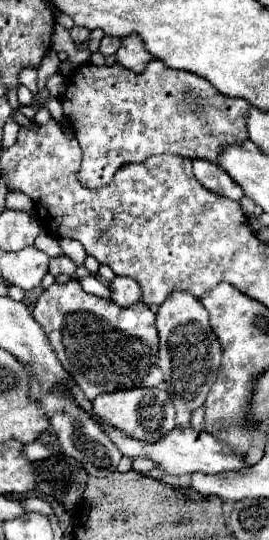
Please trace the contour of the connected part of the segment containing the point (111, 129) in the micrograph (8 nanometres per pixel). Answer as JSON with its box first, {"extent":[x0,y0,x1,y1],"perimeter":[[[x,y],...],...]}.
{"extent":[61,60,251,190],"perimeter":[[[151,60],[143,74],[135,74],[119,62],[111,66],[83,64],[71,76],[67,90],[61,96],[61,106],[83,150],[83,162],[79,170],[81,184],[91,190],[107,186],[113,180],[115,170],[143,162],[153,154],[181,154],[187,158],[203,158],[215,162],[221,146],[229,146],[247,138],[245,120],[251,108],[247,100],[229,98],[201,76],[167,68],[161,60]]]}

